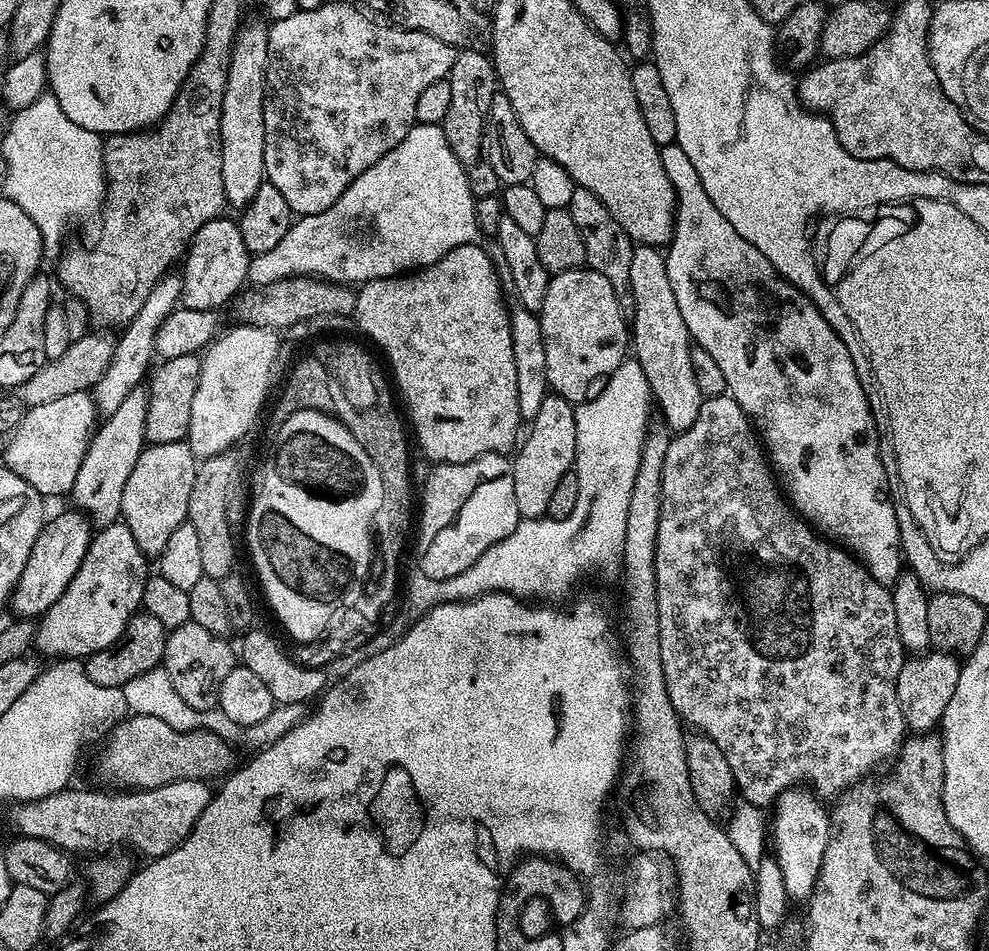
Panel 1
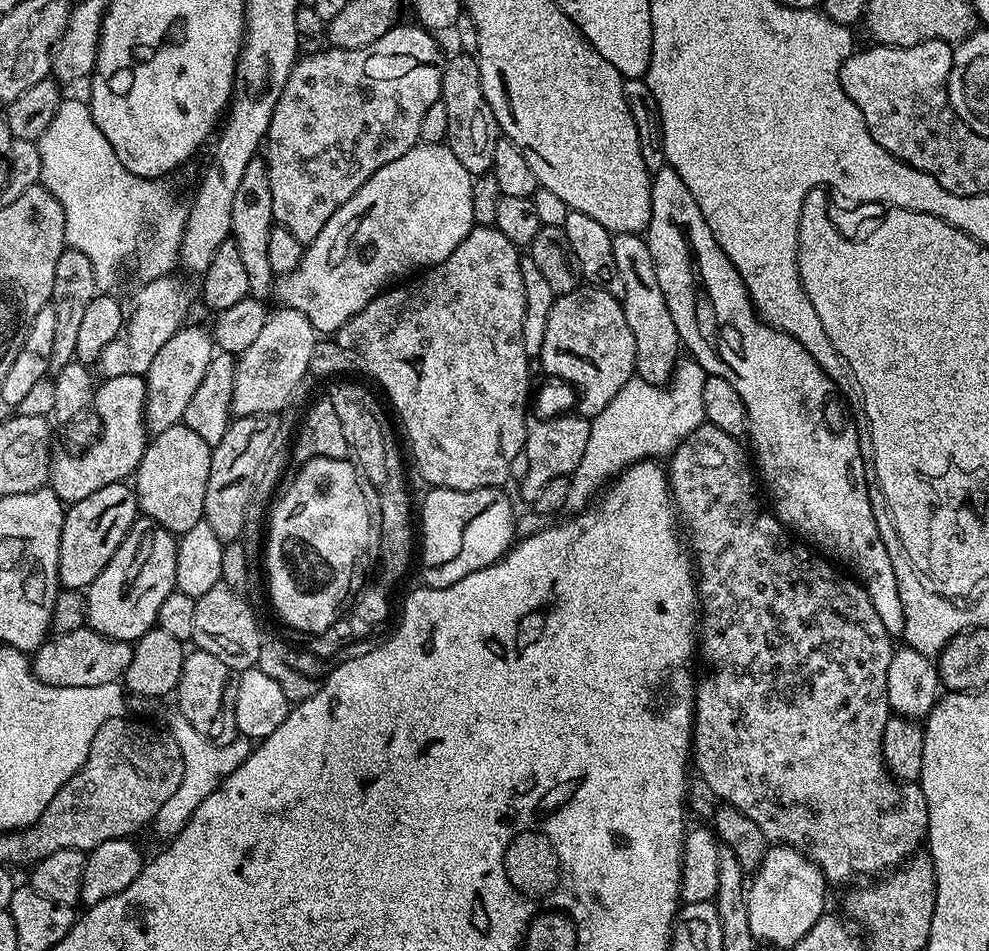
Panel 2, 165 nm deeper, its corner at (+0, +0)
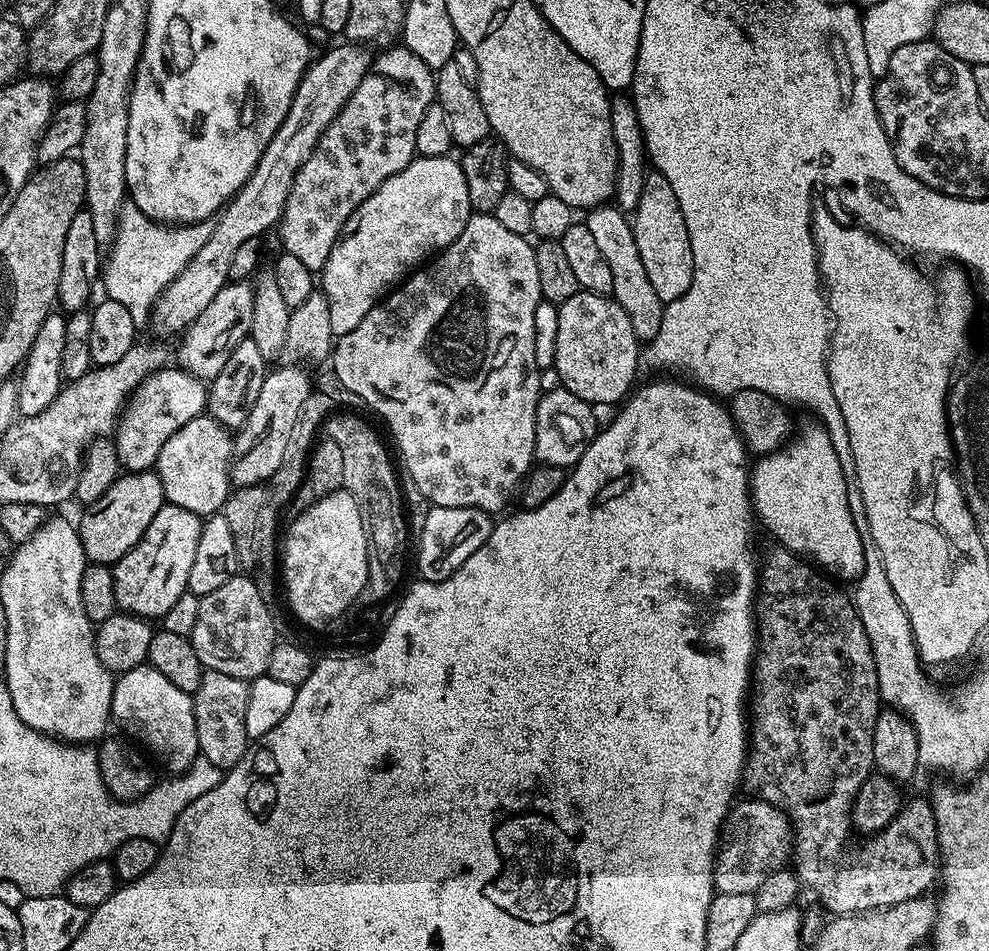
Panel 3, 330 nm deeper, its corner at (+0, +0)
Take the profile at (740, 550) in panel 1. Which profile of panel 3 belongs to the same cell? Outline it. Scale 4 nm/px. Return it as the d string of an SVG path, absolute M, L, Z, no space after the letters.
M779 546L773 547L768 557L763 557L762 567L758 572L758 595L754 605L758 643L750 673L750 751L744 762L743 787L749 788L751 795L757 800L770 802L778 810L788 816L794 833L794 871L805 889L808 888L829 908L832 916L852 916L855 912L876 912L879 908L889 908L898 902L910 902L910 898L918 898L929 891L932 883L937 883L940 867L940 847L938 846L938 830L931 803L927 799L912 800L901 807L896 815L882 831L865 839L864 845L849 860L844 860L844 847L848 844L848 832L853 831L852 803L866 778L873 775L874 765L874 726L882 711L882 701L878 690L878 670L874 666L874 654L870 650L870 638L866 638L866 630L856 613L856 605L847 595L843 596L831 579L825 578L813 565L803 561L793 552Z

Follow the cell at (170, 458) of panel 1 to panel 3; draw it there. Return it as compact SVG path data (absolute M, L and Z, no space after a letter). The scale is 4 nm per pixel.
M201 414L198 418L186 422L182 430L170 434L166 446L162 446L158 454L154 469L157 478L162 482L165 501L174 506L182 506L182 510L190 510L195 516L201 518L217 515L223 509L224 503L228 501L230 491L228 471L232 465L233 439L233 433L229 429L223 428L215 418L207 414Z

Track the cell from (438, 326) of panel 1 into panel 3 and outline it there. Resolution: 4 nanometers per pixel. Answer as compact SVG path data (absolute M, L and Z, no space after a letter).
M473 214L466 222L466 230L462 230L462 234L458 234L458 238L454 238L454 242L449 248L443 249L431 262L425 263L423 267L412 273L407 277L395 290L388 293L379 304L376 304L370 310L370 314L366 314L366 318L362 318L362 322L358 322L358 326L354 326L354 330L350 330L350 334L339 337L335 341L334 347L331 350L330 372L336 376L337 382L341 387L349 391L350 394L356 396L357 401L361 405L369 404L378 415L384 419L384 424L388 427L388 432L392 435L392 440L396 443L396 448L400 451L400 460L404 463L403 471L414 480L418 490L425 495L429 503L437 508L477 508L489 514L497 514L496 512L503 513L504 507L508 504L508 499L517 495L518 489L525 476L528 475L530 469L533 467L536 460L536 408L540 404L540 397L542 395L542 387L540 388L540 376L542 370L536 364L534 358L534 310L538 310L538 306L542 302L540 294L540 287L538 286L538 262L536 261L536 249L525 239L525 237L514 234L510 230L503 228L498 223L498 218L494 218L490 214Z

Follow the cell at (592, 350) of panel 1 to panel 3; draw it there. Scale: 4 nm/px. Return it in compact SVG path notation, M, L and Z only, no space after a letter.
M581 290L574 294L574 298L566 298L566 302L558 305L558 342L554 372L560 375L559 383L563 387L568 388L587 404L619 405L637 383L636 363L641 363L641 360L642 348L634 334L634 326L630 326L626 310L622 310L622 306L618 306L618 302L611 296L599 296Z

